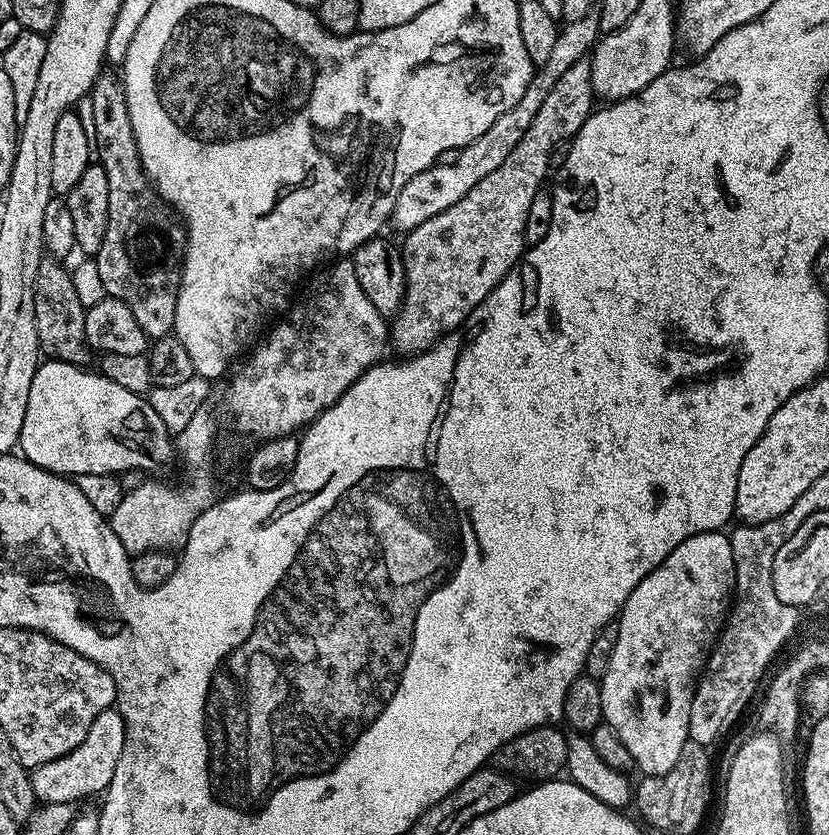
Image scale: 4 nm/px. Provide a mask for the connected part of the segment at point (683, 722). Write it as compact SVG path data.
M723 531L719 532L699 532L690 538L686 538L679 544L672 553L667 556L662 563L655 568L626 598L624 607L620 610L618 617L618 638L614 646L614 654L608 663L608 669L605 670L600 680L600 693L602 694L602 710L604 711L603 723L609 724L622 738L626 750L630 750L632 763L637 769L641 768L644 776L661 776L678 762L682 754L682 746L690 743L688 736L688 727L690 726L690 708L691 700L694 698L697 679L705 668L709 653L713 649L716 637L720 635L720 629L723 628L725 619L730 611L730 605L734 599L734 589L736 587L736 578L734 570L734 554L732 553L732 541Z

